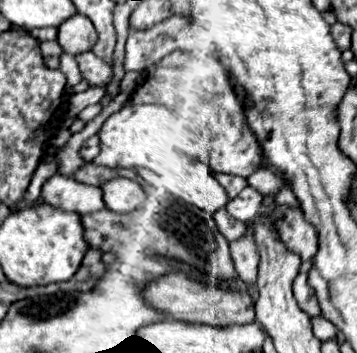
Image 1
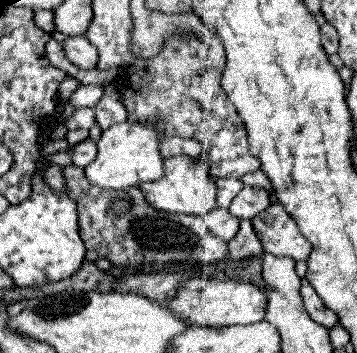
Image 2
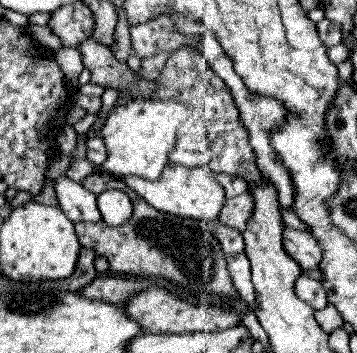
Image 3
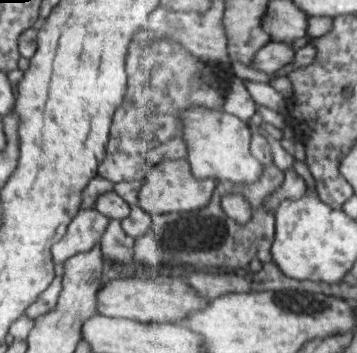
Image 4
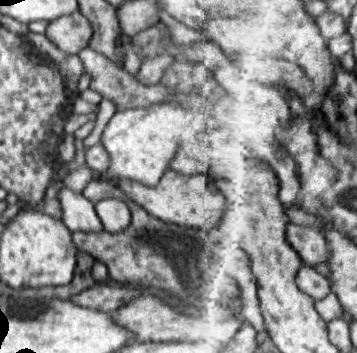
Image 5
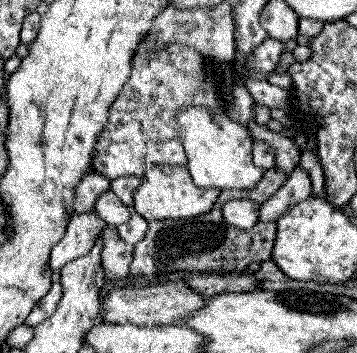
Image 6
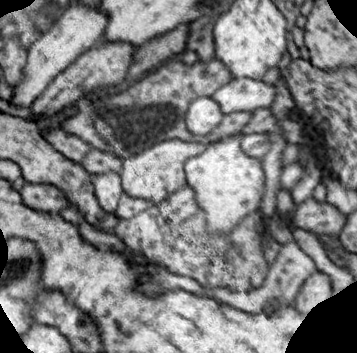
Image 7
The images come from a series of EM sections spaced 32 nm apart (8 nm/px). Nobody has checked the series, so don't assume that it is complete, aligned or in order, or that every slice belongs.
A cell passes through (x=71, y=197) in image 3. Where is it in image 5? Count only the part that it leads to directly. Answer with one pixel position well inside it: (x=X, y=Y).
(x=79, y=214)

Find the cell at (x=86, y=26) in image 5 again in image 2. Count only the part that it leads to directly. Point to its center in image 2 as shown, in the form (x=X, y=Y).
(x=73, y=17)

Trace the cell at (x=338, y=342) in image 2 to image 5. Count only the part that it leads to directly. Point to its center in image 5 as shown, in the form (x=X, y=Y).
(x=329, y=308)

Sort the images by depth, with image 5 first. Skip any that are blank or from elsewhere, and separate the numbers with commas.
5, 3, 7, 1, 6, 4, 2

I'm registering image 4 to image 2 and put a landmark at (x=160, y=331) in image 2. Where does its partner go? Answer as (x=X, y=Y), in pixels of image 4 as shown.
(x=202, y=328)

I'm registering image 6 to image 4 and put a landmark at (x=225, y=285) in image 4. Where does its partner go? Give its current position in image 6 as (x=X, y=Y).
(x=219, y=284)

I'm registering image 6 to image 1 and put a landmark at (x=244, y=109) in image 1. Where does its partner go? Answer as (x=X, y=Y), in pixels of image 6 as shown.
(x=104, y=111)

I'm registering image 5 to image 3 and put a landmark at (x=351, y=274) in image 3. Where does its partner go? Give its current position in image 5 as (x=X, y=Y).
(x=352, y=267)

